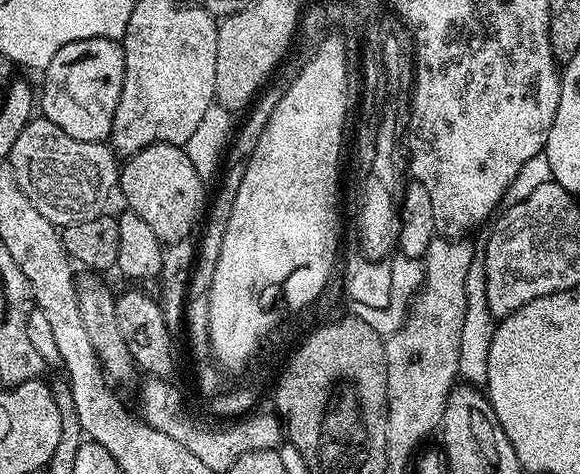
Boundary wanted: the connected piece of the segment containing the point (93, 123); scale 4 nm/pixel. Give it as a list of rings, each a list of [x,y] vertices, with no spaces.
[[[96,37],[93,40],[69,43],[53,56],[49,66],[43,70],[45,86],[39,89],[40,112],[48,121],[55,123],[55,127],[67,131],[71,139],[104,142],[109,136],[111,123],[115,119],[115,107],[123,91],[124,74],[125,51],[118,42],[108,41],[105,37]]]

